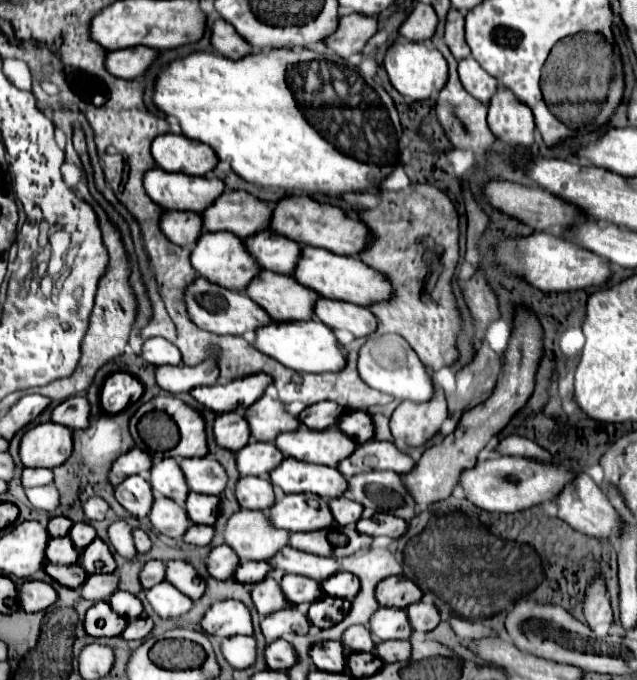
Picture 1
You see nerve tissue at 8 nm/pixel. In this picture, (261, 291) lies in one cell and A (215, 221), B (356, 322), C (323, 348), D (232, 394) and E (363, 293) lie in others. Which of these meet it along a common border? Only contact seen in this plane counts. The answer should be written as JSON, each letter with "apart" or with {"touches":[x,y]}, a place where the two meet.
{"A":"apart","B":{"touches":[313,305]},"C":{"touches":[292,320]},"D":"apart","E":{"touches":[305,286]}}

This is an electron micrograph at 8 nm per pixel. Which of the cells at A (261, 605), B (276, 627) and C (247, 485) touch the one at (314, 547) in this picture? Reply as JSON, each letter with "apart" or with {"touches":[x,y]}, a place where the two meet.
{"A":"apart","B":"apart","C":"apart"}

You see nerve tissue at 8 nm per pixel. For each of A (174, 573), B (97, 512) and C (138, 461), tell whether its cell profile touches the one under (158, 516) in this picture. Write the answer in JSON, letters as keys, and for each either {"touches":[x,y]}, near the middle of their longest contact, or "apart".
{"A":"apart","B":"apart","C":"apart"}

